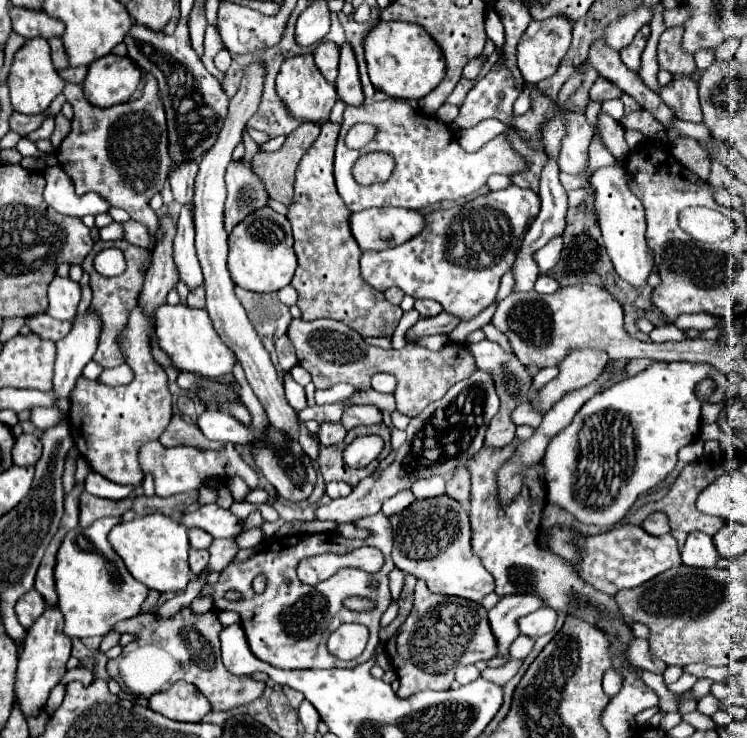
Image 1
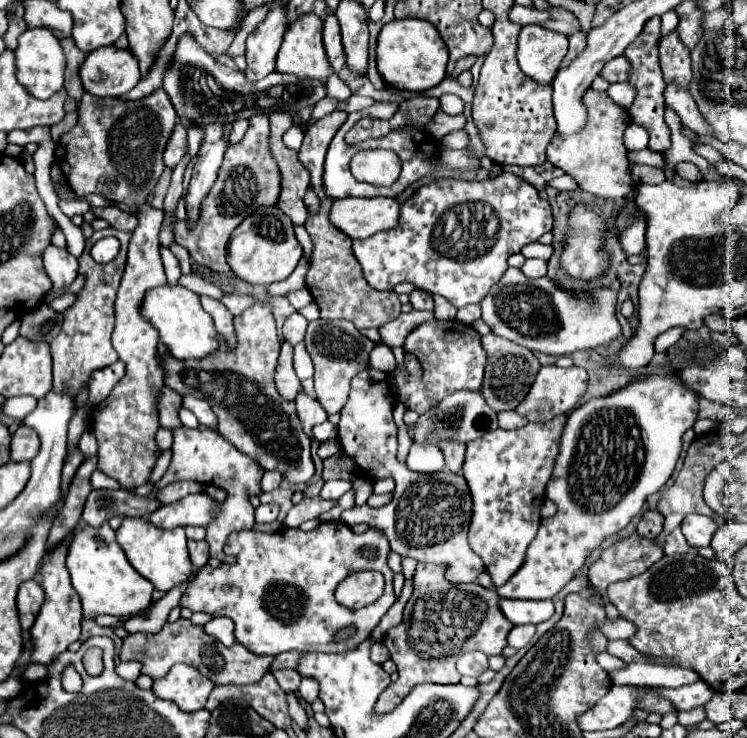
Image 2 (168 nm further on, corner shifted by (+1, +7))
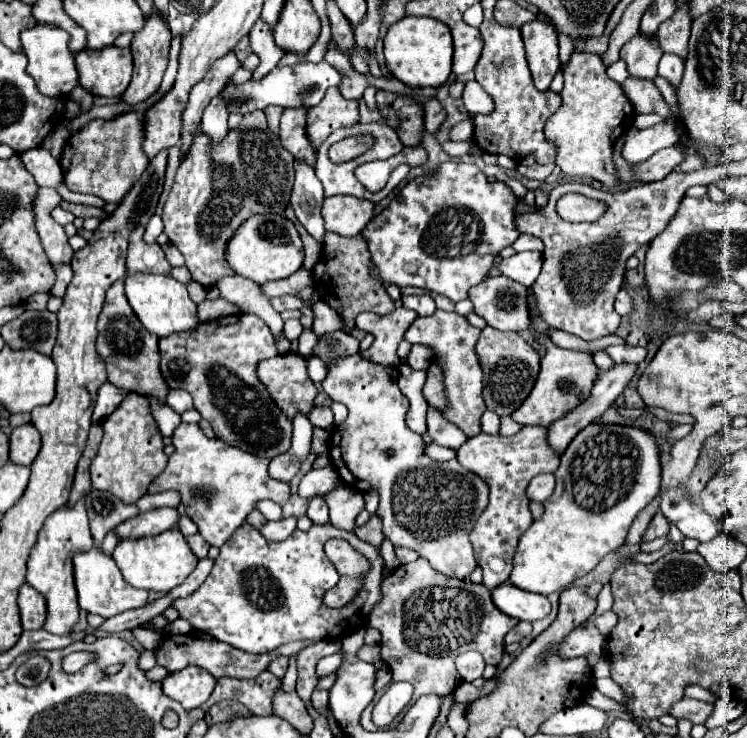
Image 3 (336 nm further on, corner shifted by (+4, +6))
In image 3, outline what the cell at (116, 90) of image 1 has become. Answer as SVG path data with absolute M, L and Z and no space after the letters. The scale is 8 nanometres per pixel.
M86 48L76 54L80 84L94 96L122 96L132 78L132 54L128 48Z

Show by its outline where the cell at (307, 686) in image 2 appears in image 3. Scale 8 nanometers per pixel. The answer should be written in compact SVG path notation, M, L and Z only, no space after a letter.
M342 650L340 652L336 652L336 654L332 654L332 656L326 656L326 658L322 658L320 662L318 662L318 666L316 666L316 670L318 670L318 676L322 678L322 676L326 676L326 674L330 674L330 672L334 672L334 670L338 670L338 666L342 664Z

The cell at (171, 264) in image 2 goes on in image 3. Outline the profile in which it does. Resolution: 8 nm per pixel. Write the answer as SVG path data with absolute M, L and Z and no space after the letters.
M154 214L154 216L150 218L150 222L146 224L146 234L144 234L144 240L152 244L152 242L156 242L156 238L158 238L158 234L160 234L160 232L162 232L162 218Z

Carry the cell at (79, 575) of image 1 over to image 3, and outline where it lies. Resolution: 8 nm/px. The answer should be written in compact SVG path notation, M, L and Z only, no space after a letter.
M94 546L90 552L76 554L74 558L74 574L76 574L76 588L78 588L78 604L86 612L100 614L102 618L116 616L126 610L134 610L146 604L148 600L148 590L138 590L130 586L122 572L116 568L116 562L112 556L104 556L98 546Z

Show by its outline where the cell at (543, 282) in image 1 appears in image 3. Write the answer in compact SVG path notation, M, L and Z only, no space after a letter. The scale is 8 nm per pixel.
M516 252L510 258L502 258L498 262L498 272L518 284L532 286L542 268L540 252Z

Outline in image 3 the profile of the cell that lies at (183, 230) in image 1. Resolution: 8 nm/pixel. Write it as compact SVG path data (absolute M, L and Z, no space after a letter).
M216 94L202 114L202 130L212 136L212 140L222 140L228 134L228 104Z

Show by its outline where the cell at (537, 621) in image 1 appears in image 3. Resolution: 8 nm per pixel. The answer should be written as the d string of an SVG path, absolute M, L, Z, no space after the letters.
M510 582L500 584L492 592L492 600L504 614L526 622L546 618L550 612L550 602L544 594L532 594L532 592L520 590Z

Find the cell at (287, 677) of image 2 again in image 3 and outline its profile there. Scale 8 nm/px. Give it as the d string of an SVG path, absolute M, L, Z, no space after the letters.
M286 656L274 658L274 660L270 662L270 666L268 666L268 670L270 670L274 676L278 676L278 678L284 678L286 668L288 668L288 658L286 658Z

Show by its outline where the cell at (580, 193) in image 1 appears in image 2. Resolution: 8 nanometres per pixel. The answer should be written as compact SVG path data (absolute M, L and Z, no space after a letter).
M563 174L562 176L551 180L548 183L548 186L556 188L559 191L571 191L575 190L578 187L578 184L571 176Z

